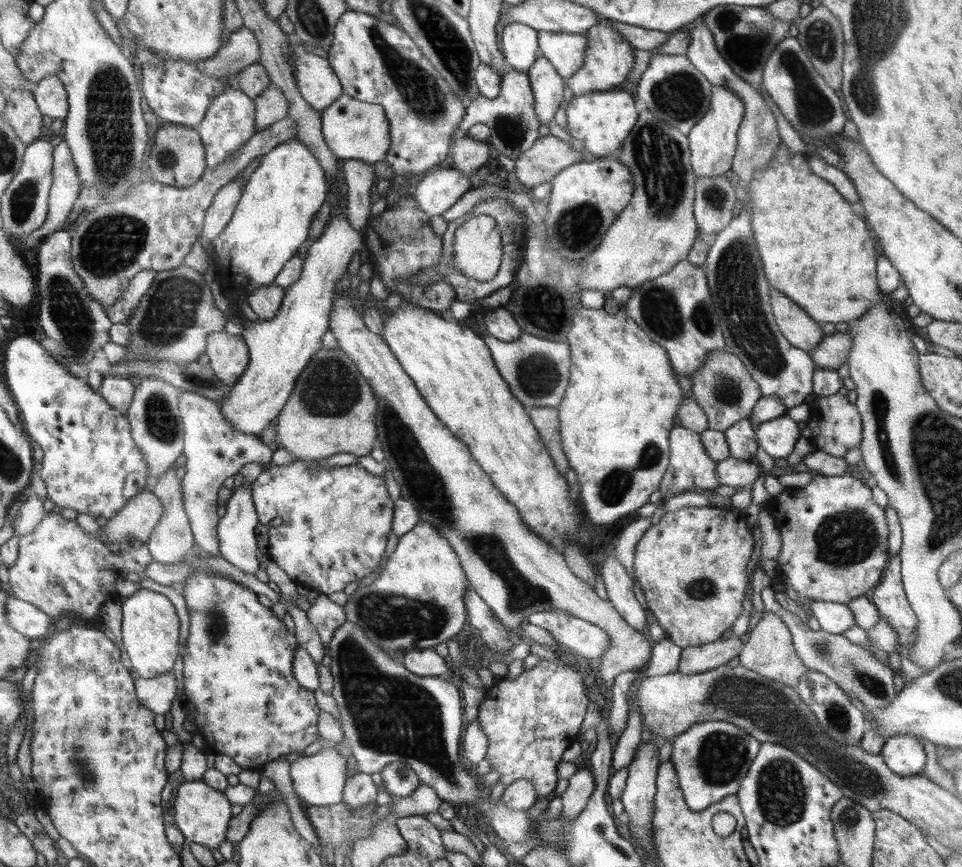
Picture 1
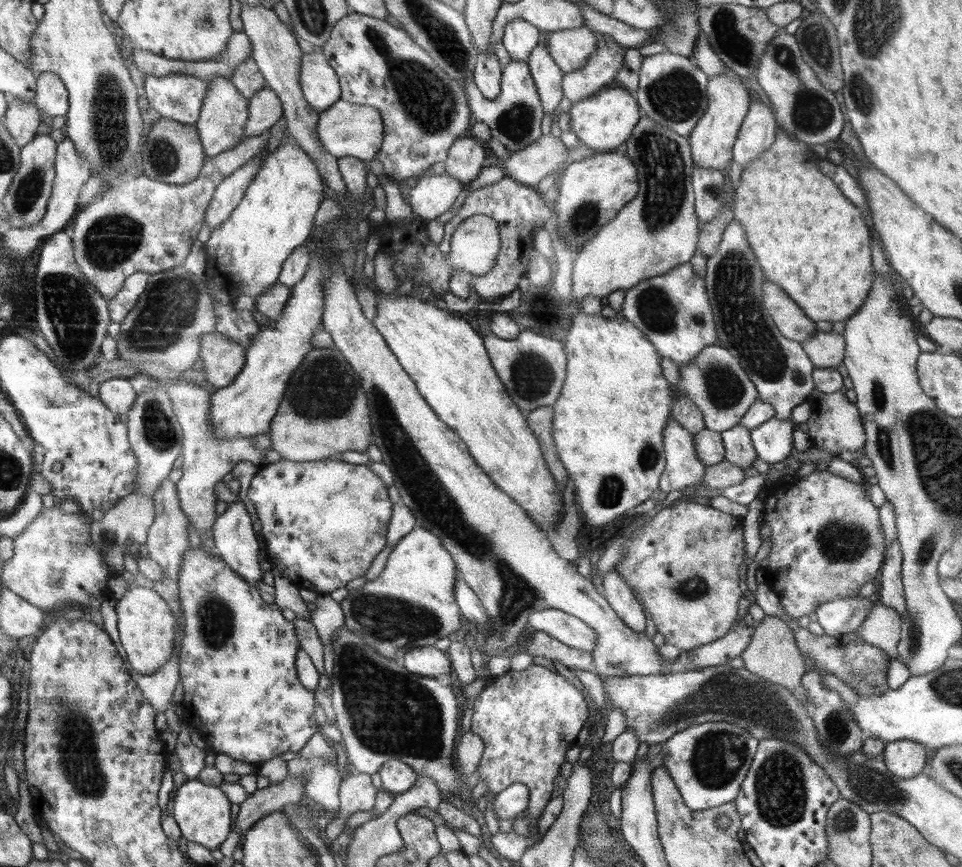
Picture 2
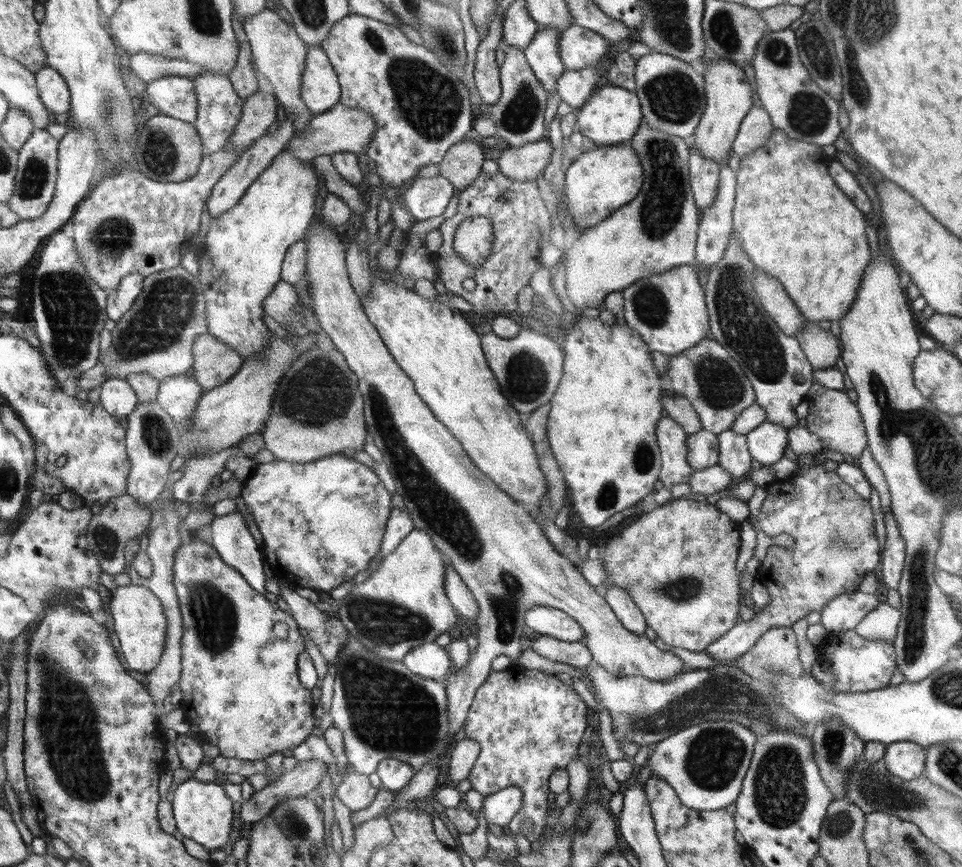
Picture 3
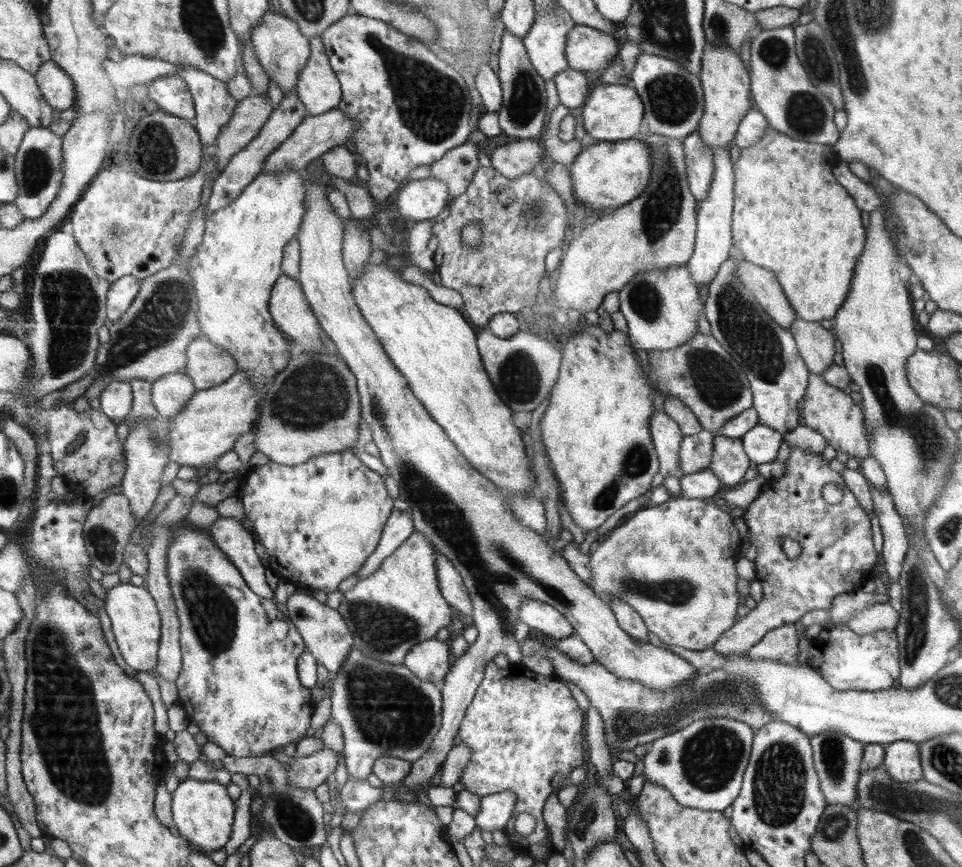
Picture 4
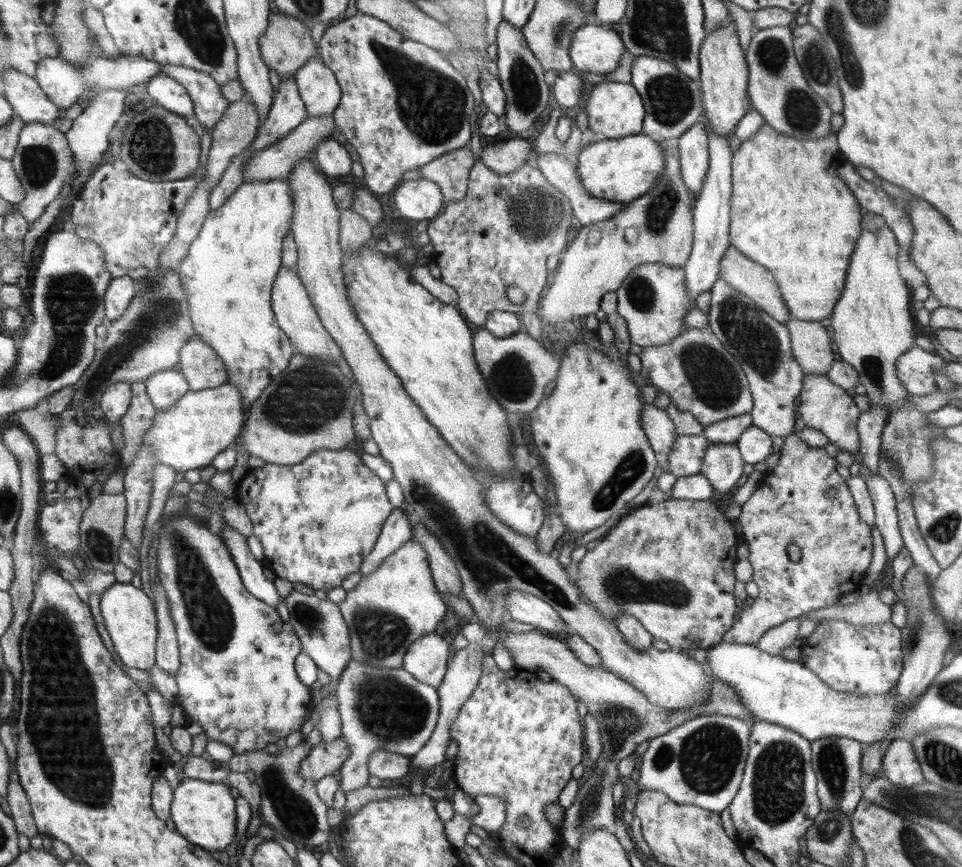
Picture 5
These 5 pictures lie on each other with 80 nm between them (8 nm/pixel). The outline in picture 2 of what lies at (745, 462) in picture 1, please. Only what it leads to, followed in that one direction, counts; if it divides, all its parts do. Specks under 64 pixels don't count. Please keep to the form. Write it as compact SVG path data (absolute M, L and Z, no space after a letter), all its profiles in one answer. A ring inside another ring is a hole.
M726 460L718 464L705 467L703 482L700 484L699 492L712 494L718 488L726 488L740 484L751 471L744 472L738 466Z

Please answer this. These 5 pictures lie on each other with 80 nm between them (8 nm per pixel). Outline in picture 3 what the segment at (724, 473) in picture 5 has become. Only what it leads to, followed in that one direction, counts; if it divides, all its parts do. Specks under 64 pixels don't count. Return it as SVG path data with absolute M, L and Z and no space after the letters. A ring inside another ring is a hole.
M732 429L717 434L719 462L734 478L735 482L746 478L752 466L752 455L748 450L746 435Z

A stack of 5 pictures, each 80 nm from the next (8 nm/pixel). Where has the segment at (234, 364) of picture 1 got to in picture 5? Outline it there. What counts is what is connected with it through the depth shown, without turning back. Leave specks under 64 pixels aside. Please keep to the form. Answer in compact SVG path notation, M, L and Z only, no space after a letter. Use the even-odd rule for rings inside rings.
M196 337L182 347L177 370L186 377L193 391L214 388L227 382L224 361L213 348Z

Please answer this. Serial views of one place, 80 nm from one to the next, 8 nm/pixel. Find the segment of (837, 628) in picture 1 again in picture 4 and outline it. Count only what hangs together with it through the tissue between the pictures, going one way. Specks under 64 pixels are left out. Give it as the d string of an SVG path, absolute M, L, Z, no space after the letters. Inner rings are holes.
M858 589L854 592L837 594L829 608L828 624L847 624L857 610L864 610L876 603L888 603L887 590L880 589L874 593L863 592Z

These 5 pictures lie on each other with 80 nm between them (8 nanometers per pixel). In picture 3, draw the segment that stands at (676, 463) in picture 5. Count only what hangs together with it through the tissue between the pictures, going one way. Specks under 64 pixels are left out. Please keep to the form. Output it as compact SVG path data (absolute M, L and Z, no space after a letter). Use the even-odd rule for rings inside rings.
M702 429L686 439L687 459L693 470L702 470L718 464L719 442L717 434Z

